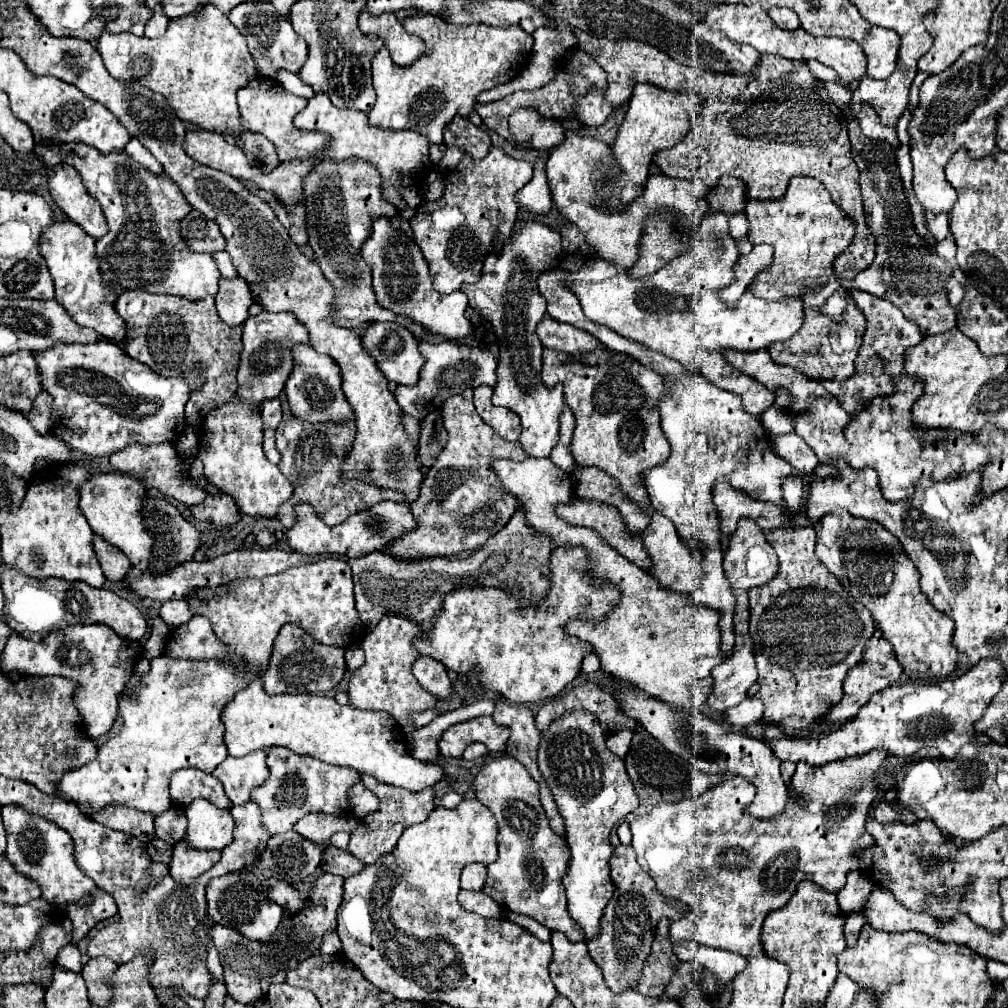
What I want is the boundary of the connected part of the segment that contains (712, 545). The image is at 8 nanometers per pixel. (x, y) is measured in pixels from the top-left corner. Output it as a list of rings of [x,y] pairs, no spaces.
[[[686,372],[676,380],[664,382],[668,394],[660,400],[660,418],[672,452],[664,464],[644,470],[642,480],[652,508],[674,522],[678,536],[682,540],[690,540],[692,536],[696,536],[704,542],[706,548],[702,552],[702,564],[706,576],[702,588],[690,594],[690,598],[694,604],[700,602],[720,612],[724,652],[726,656],[730,656],[728,650],[732,650],[734,644],[732,616],[736,608],[736,598],[722,568],[724,538],[720,538],[720,520],[716,508],[712,506],[712,486],[714,480],[722,474],[732,480],[732,486],[748,492],[748,496],[781,505],[781,484],[786,476],[792,474],[792,467],[772,452],[768,432],[764,432],[758,418],[744,412],[740,396],[716,388],[708,380],[704,380],[704,384],[696,384],[698,376],[700,374]]]

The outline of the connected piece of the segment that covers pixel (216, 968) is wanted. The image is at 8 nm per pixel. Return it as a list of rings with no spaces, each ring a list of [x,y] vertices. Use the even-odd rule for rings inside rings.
[[[208,942],[208,970],[222,982],[222,966],[220,966],[220,958],[212,942]]]

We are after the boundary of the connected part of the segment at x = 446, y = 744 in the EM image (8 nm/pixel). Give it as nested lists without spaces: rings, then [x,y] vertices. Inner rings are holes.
[[[484,716],[450,726],[440,736],[438,748],[444,758],[462,758],[466,746],[472,742],[482,742],[490,752],[504,752],[508,738],[510,730],[506,726],[498,726],[492,716]]]

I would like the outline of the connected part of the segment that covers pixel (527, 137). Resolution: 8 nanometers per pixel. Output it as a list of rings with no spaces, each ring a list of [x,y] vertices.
[[[534,108],[514,110],[508,118],[512,140],[520,146],[526,144],[526,150],[554,148],[564,140],[564,128],[558,120],[550,120],[538,114]]]

